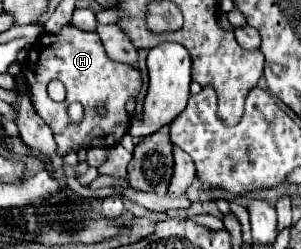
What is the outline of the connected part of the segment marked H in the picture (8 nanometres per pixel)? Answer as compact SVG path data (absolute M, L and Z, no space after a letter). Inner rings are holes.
M66 25L54 35L42 33L28 53L28 63L22 73L28 87L32 89L38 115L46 121L46 125L50 125L54 133L60 155L80 147L112 147L120 143L122 135L128 131L130 115L126 111L126 103L130 97L140 93L142 77L138 69L108 59L96 33L86 33L74 25ZM52 79L60 79L66 87L66 99L62 103L54 103L48 97L46 87ZM72 101L80 101L84 107L84 119L80 125L70 123L66 115L66 109ZM98 107L104 107L104 113L100 113Z

